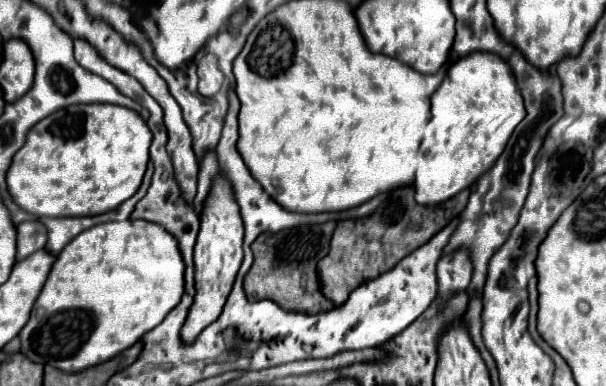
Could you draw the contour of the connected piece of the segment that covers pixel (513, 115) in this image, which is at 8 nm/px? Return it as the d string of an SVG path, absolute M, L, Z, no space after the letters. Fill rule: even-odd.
M494 53L460 57L432 95L432 119L424 129L416 169L416 201L442 203L470 187L504 151L514 127L524 119L524 103L508 63Z

